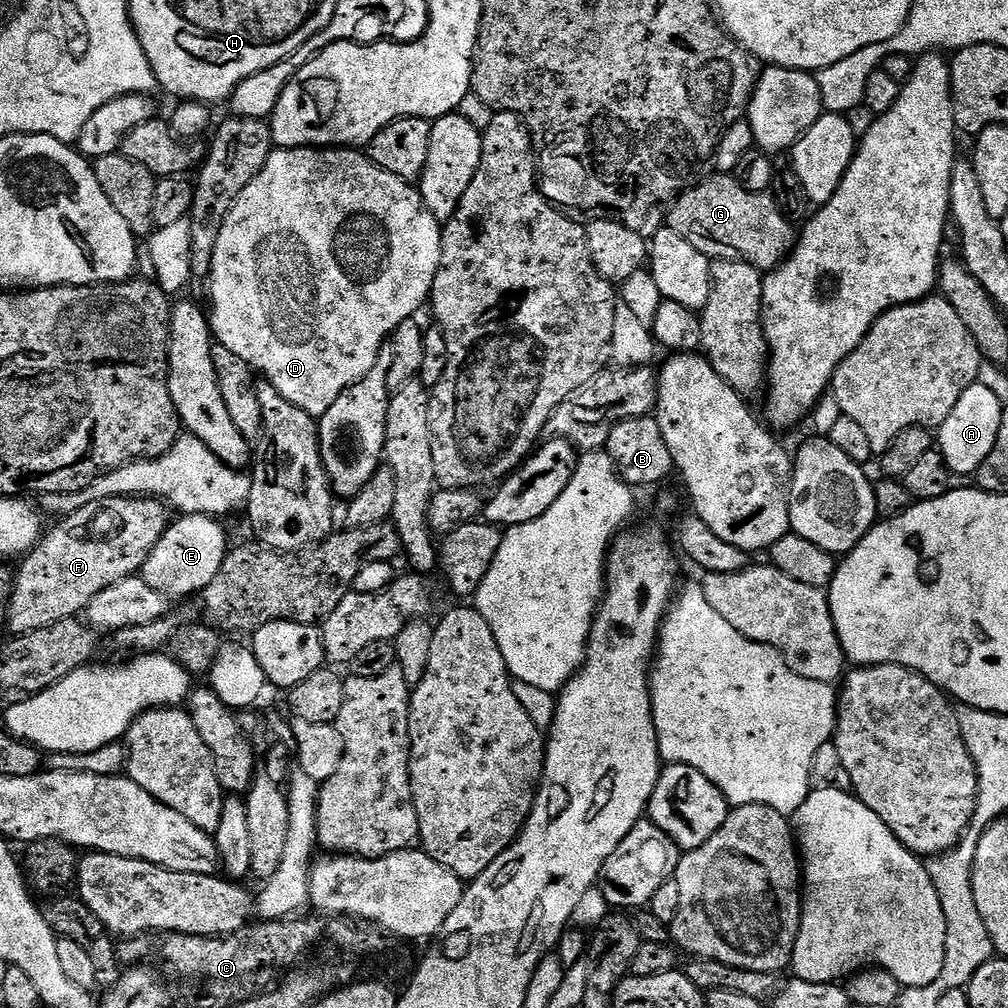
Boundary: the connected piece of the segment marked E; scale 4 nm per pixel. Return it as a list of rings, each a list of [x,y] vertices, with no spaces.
[[[194,513],[181,515],[178,519],[169,523],[162,538],[158,538],[154,550],[150,550],[150,558],[146,558],[142,569],[142,578],[163,596],[195,597],[203,588],[210,586],[210,582],[214,582],[214,574],[222,570],[222,562],[230,551],[230,543],[220,525],[223,523],[215,516]]]

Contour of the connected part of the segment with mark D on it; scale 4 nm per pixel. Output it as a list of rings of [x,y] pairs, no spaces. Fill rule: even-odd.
[[[276,148],[266,166],[262,166],[258,178],[238,194],[230,214],[226,214],[226,222],[222,222],[218,246],[214,246],[210,327],[215,343],[226,346],[226,350],[234,350],[234,354],[249,364],[253,372],[269,380],[286,402],[294,402],[294,406],[306,410],[311,416],[324,416],[347,388],[370,374],[380,348],[388,343],[396,328],[413,319],[417,315],[415,312],[429,303],[440,265],[441,235],[441,221],[430,214],[419,191],[409,181],[382,170],[363,151],[354,148]]]

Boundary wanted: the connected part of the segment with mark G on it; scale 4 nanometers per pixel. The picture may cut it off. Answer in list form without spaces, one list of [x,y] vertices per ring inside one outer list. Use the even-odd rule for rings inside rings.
[[[712,174],[672,201],[666,224],[674,230],[674,234],[682,234],[682,238],[686,238],[694,250],[706,254],[712,260],[741,260],[762,274],[767,274],[786,259],[798,239],[797,229],[792,229],[791,222],[784,215],[785,209],[768,192],[746,190],[732,174]]]

